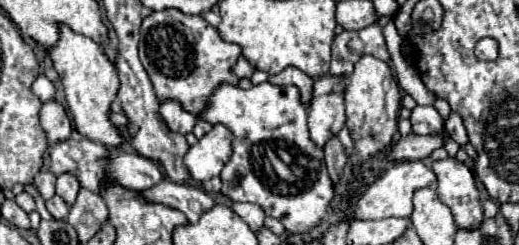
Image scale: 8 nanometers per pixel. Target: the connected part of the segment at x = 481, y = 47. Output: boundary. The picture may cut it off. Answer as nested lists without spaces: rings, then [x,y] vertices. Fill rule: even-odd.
[[[481,38],[475,46],[475,56],[479,60],[495,60],[499,56],[499,44],[495,38]]]

